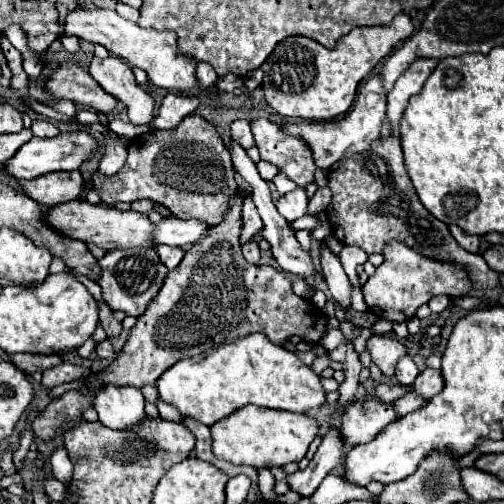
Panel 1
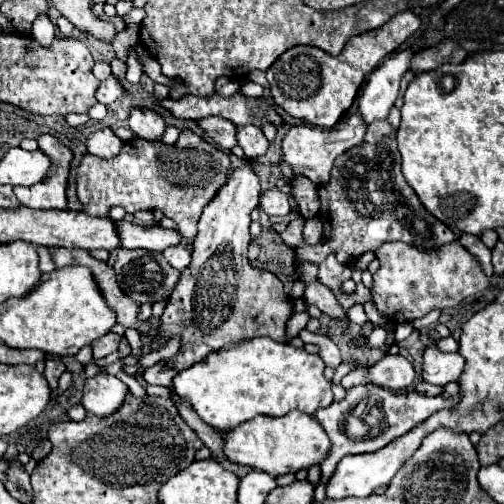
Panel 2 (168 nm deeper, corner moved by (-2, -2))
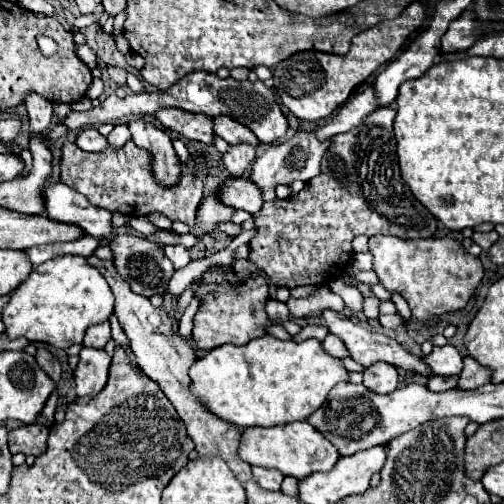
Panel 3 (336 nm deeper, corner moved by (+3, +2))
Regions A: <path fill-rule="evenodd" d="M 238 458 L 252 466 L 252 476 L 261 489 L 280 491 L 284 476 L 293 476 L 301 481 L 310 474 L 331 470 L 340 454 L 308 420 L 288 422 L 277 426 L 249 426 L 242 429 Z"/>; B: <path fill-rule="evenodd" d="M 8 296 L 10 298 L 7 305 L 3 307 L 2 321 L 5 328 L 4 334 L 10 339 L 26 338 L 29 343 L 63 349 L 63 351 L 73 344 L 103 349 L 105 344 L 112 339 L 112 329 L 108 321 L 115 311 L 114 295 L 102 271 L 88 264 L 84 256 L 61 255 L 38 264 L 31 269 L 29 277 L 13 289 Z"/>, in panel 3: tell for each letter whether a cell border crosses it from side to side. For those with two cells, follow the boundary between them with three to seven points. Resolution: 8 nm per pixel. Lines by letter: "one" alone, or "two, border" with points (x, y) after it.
A: two, border (252, 466), (259, 465), (276, 469), (283, 476)
B: two, border (107, 321), (91, 325), (84, 332), (82, 343)

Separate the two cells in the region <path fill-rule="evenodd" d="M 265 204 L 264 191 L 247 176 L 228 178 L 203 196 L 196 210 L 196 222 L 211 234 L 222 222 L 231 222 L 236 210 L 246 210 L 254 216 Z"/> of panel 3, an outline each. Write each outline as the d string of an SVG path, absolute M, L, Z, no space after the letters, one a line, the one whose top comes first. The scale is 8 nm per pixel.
M247 176L239 179L228 178L219 187L222 202L236 210L246 210L254 216L266 204L264 191Z
M220 187L205 194L196 210L196 222L205 232L216 232L217 226L222 222L231 222L236 208L226 206L221 200Z

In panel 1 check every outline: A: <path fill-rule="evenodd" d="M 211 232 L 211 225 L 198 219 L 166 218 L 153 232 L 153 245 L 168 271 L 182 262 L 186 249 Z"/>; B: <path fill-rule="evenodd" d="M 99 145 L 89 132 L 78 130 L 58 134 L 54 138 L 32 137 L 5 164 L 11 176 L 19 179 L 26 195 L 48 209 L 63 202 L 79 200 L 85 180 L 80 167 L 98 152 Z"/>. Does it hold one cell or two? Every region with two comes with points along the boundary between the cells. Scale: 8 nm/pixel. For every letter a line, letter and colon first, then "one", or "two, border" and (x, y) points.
A: two, border (155, 246), (159, 243), (166, 243), (168, 245), (180, 246), (185, 250)
B: two, border (79, 169), (51, 171), (22, 182)

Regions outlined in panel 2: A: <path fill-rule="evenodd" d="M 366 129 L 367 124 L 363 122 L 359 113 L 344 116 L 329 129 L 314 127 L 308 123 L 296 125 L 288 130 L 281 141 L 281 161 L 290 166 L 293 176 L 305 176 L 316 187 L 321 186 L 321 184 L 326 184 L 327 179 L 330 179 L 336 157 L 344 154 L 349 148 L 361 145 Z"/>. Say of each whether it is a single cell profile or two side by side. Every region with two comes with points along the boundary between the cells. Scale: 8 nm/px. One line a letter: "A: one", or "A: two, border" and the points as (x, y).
A: one

